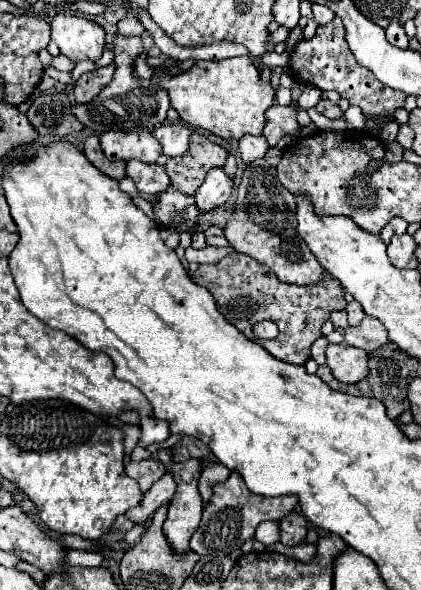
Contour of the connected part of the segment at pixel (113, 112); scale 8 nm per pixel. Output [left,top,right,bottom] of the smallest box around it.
[73,34,169,134]

